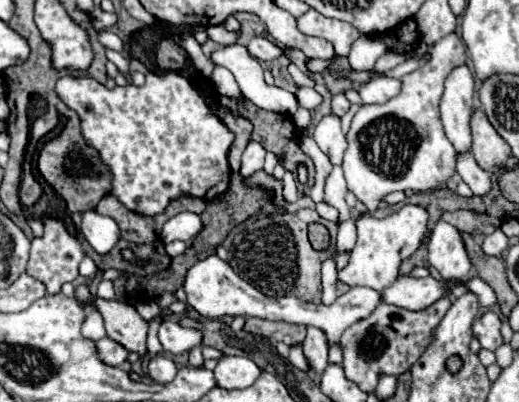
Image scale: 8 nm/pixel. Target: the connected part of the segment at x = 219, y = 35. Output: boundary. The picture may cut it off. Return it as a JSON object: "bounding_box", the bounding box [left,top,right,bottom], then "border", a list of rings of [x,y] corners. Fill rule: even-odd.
{"bounding_box":[208,24,240,46],"border":[[[222,24],[208,28],[208,38],[212,38],[214,42],[218,42],[218,44],[222,44],[222,46],[234,44],[234,42],[238,40],[238,36],[240,36],[238,32],[228,32]]]}

